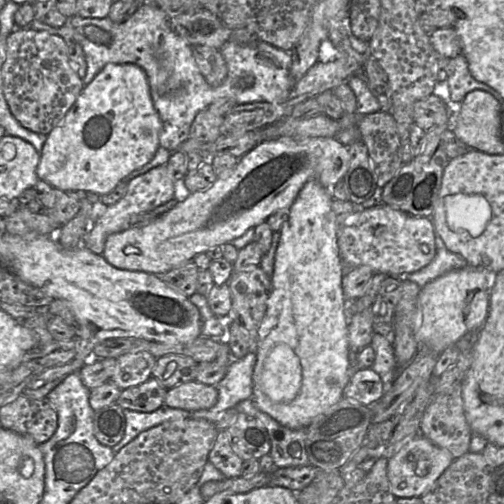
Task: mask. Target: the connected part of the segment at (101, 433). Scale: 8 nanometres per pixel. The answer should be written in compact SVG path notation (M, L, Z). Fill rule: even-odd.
M115 403L95 411L93 433L98 442L110 448L118 444L125 432L123 409Z

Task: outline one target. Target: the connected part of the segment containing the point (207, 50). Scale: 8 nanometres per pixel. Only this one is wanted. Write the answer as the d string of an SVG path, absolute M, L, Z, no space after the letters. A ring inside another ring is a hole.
M192 45L192 53L201 73L211 86L219 86L226 79L228 68L220 50L205 45Z

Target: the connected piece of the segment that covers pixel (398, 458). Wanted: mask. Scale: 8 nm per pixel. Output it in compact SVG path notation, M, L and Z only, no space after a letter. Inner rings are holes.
M422 434L404 443L389 459L387 476L396 498L421 497L454 461L449 450L433 444Z

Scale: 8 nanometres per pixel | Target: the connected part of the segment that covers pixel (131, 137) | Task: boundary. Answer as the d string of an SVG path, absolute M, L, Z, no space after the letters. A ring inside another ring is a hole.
M108 63L95 76L95 78L84 88L79 94L73 106L66 113L64 118L60 121L48 135L47 140L40 153L40 161L37 166L37 176L41 180L47 182L53 188L58 188L64 191L91 191L99 195L104 195L111 192L117 184L128 176L131 172L141 168L147 164L155 155L157 149L160 147L160 132L162 130L162 121L157 110L154 107L148 77L145 71L136 64L124 63L115 64Z

